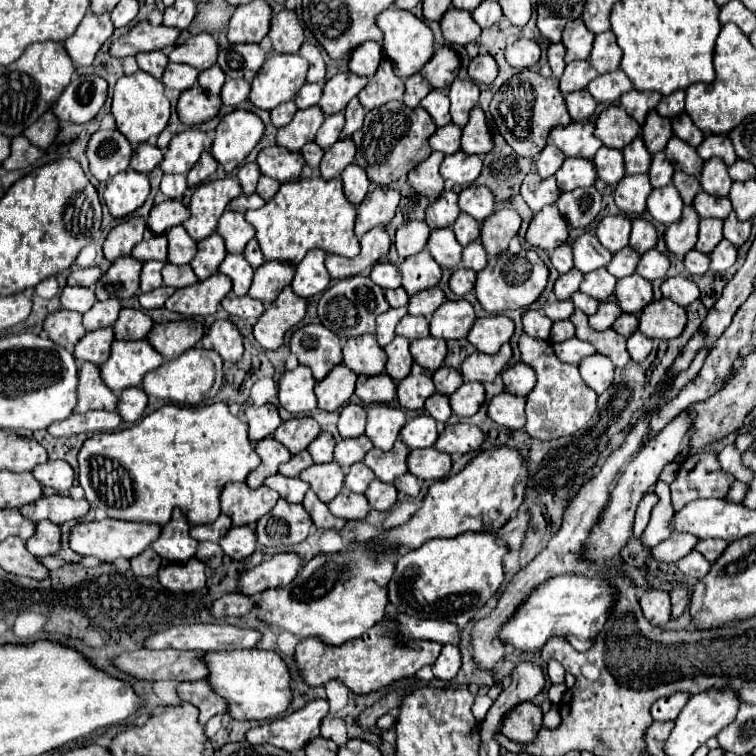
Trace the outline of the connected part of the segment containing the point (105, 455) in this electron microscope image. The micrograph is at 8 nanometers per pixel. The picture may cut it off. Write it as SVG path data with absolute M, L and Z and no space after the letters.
M175 403L163 405L139 423L113 431L93 433L79 451L79 483L85 489L85 499L101 507L111 519L157 523L169 521L173 507L179 507L191 525L215 521L221 515L219 495L225 483L245 481L259 465L259 455L247 439L247 423L229 413L225 403L211 403L203 407L181 407Z

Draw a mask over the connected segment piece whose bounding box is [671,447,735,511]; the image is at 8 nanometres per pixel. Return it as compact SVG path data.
M699 449L681 463L679 475L671 483L673 509L681 511L687 503L701 497L725 497L733 481L735 477L721 469L715 449Z

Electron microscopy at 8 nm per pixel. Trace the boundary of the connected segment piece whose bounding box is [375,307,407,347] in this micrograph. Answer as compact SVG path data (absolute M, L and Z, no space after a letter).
M399 307L399 309L389 309L385 313L381 313L377 317L377 343L381 347L385 347L389 341L393 341L395 337L395 325L407 315L407 307Z

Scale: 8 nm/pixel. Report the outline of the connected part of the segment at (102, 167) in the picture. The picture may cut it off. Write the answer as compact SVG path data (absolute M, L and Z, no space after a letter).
M117 129L95 131L87 145L89 169L99 183L107 183L117 173L125 171L129 167L131 155L133 155L131 143Z

